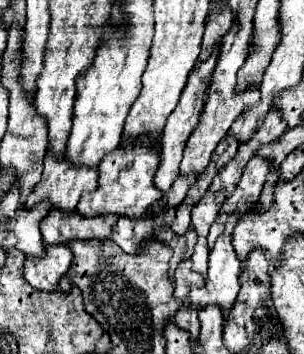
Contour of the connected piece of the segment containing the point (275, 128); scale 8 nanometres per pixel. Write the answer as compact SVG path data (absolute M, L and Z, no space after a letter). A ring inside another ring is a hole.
M270 108L264 124L262 124L260 130L252 136L250 144L242 144L242 146L262 146L262 144L266 144L266 142L276 140L284 130L286 130L286 124L282 124L282 118L278 116L278 112L274 112L274 108Z

